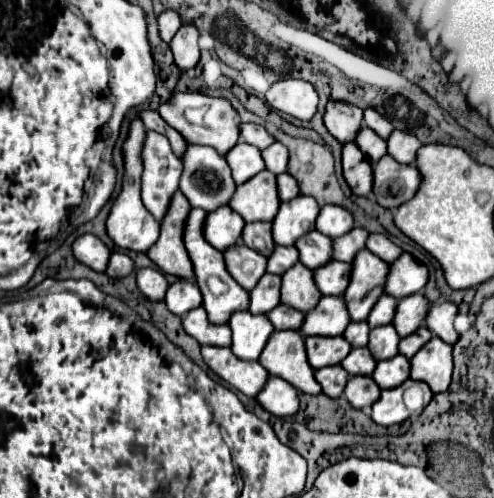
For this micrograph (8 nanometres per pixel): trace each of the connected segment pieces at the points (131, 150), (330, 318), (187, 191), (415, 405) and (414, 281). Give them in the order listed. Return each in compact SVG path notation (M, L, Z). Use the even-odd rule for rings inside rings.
M140 119L132 121L130 125L130 133L128 139L124 141L124 183L122 183L122 191L118 195L118 199L112 205L112 211L106 219L106 229L108 235L112 237L112 241L118 247L124 249L132 249L132 251L148 251L150 245L154 245L154 241L158 241L158 233L160 233L160 223L154 221L154 217L150 217L150 211L142 205L140 199L140 177L142 177L142 145L146 139L146 127L142 125Z
M322 297L316 309L306 313L302 331L306 335L342 335L350 323L350 313L342 297Z
M188 145L182 161L184 161L184 173L180 179L180 191L188 197L192 207L200 207L204 211L214 211L214 209L230 203L230 197L234 195L236 183L232 179L230 165L222 155L218 155L210 147Z
M408 379L394 389L382 391L380 399L372 405L372 419L384 427L402 423L412 415L420 415L430 403L432 395L434 393L426 383Z
M402 253L392 265L386 281L386 293L392 297L408 297L412 293L418 293L428 283L428 267L418 263L410 253Z

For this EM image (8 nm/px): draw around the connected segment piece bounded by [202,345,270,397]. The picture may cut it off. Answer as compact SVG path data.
M202 347L202 357L214 373L248 397L256 397L270 377L258 361L238 359L228 347Z

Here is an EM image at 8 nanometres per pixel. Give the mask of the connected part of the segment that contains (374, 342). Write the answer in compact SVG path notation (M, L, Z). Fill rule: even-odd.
M384 325L384 327L376 327L370 331L370 343L368 349L374 355L376 361L382 359L390 359L398 355L398 333L394 329L394 325Z

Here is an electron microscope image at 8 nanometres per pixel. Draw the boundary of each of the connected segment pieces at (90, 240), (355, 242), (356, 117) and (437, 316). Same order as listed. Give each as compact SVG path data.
M82 235L74 241L72 245L74 255L78 261L82 261L84 265L88 265L90 269L104 273L106 265L110 261L110 249L96 237L96 235Z
M352 229L344 237L334 239L334 259L338 261L354 261L356 253L366 247L366 237L370 233L366 229Z
M330 101L326 107L324 125L340 143L354 141L358 129L362 129L362 109L350 103Z
M446 301L442 305L432 305L428 311L428 317L426 317L426 327L442 341L454 345L460 337L460 333L454 329L456 315L458 315L458 307L450 301Z

